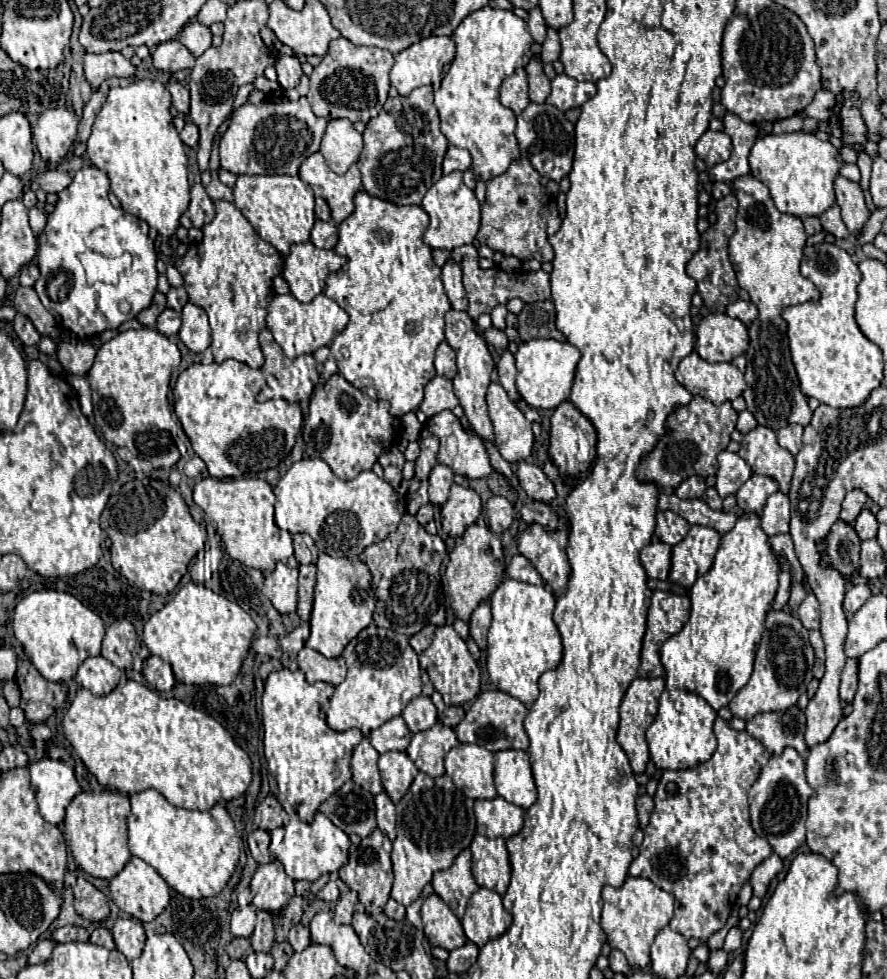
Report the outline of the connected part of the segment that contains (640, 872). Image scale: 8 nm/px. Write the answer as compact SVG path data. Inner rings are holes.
M716 717L714 721L714 735L718 739L718 747L706 763L684 771L662 773L662 779L654 795L654 811L650 815L648 827L644 829L644 841L638 847L640 853L630 863L628 869L628 875L646 877L654 881L658 887L662 887L664 891L674 893L676 903L674 903L674 917L670 921L670 927L682 933L686 939L696 937L702 941L706 941L712 933L720 931L726 925L742 885L748 881L754 867L772 853L770 843L758 837L756 831L752 829L750 809L748 809L748 789L752 787L760 769L768 763L772 755L746 729L736 731L722 717ZM668 783L676 785L674 793L666 789Z

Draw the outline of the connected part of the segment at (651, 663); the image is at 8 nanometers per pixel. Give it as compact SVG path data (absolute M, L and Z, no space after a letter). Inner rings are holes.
M654 591L648 609L646 635L642 641L642 663L640 677L664 677L664 667L660 663L662 643L678 633L690 617L688 597L674 595L670 591Z

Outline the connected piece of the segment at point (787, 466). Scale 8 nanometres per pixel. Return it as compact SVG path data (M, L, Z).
M756 427L740 441L738 455L752 467L754 473L766 475L778 483L778 489L788 495L794 473L794 457L776 441L776 433L768 427Z

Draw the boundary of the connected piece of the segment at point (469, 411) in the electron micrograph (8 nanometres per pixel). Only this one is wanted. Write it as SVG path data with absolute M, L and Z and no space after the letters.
M448 311L446 313L446 341L450 347L456 351L456 363L458 363L458 373L454 377L454 393L464 409L466 419L470 421L472 429L482 441L494 441L494 429L486 411L486 389L490 385L490 373L494 371L494 359L488 353L484 337L476 335L474 331L474 321L468 317L468 313L462 311Z

